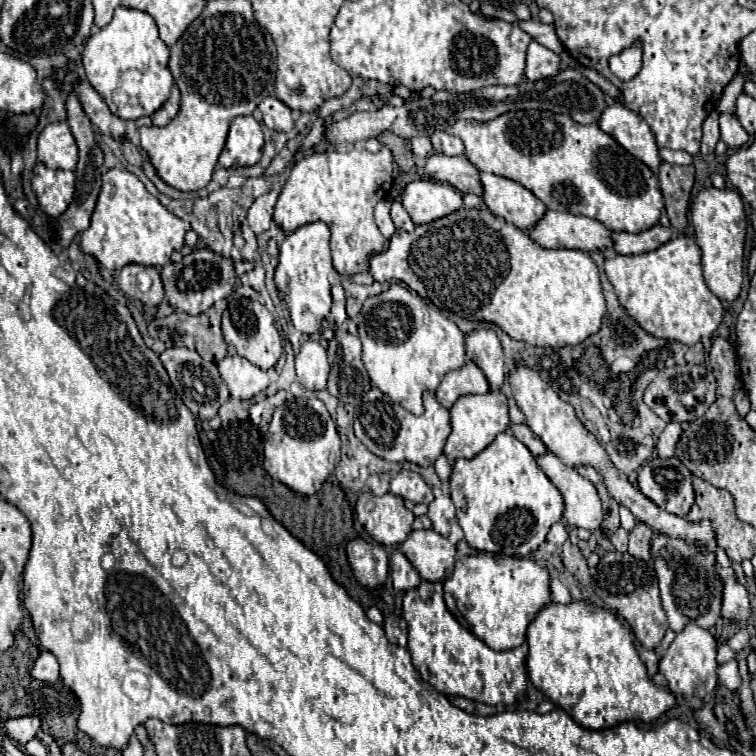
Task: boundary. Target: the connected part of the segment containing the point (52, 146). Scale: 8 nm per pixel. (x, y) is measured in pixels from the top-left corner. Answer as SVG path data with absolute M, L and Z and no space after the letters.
M50 123L38 137L38 161L48 169L76 169L78 147L68 123Z

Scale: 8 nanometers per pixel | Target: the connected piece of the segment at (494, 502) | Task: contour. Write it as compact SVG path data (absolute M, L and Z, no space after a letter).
M500 433L482 453L474 459L458 459L450 477L450 495L456 505L456 519L464 531L470 547L484 553L502 553L510 557L528 557L544 541L554 523L562 519L564 499L560 491L552 485L544 471L538 469L536 459L524 443L520 443L510 433Z

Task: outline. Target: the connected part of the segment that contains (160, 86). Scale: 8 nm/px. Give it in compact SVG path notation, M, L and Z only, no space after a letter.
M118 7L112 21L86 41L82 53L86 79L120 119L152 115L164 105L174 85L168 59L170 49L164 41L160 41L156 21L148 13L128 7Z

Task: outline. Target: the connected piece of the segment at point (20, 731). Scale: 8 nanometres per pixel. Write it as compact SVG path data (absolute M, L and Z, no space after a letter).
M36 715L16 717L16 719L8 719L4 727L6 727L6 733L12 741L26 745L30 739L36 737L36 733L40 729L40 719Z

